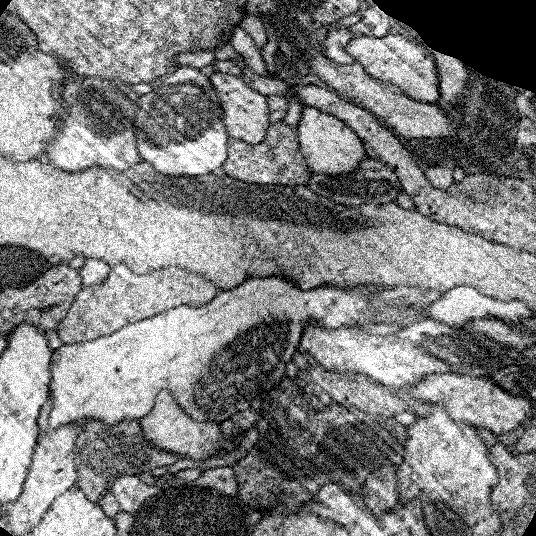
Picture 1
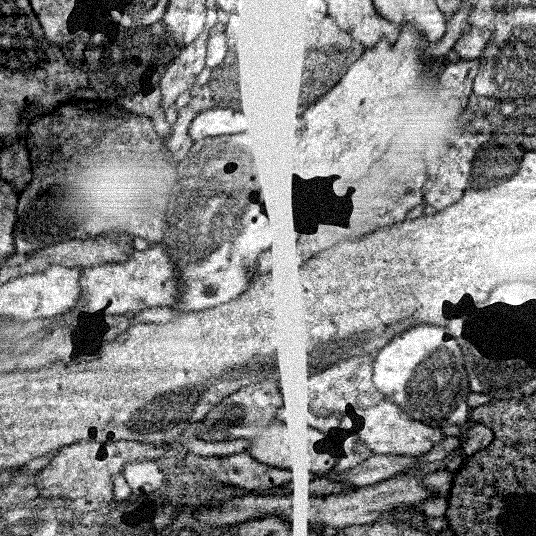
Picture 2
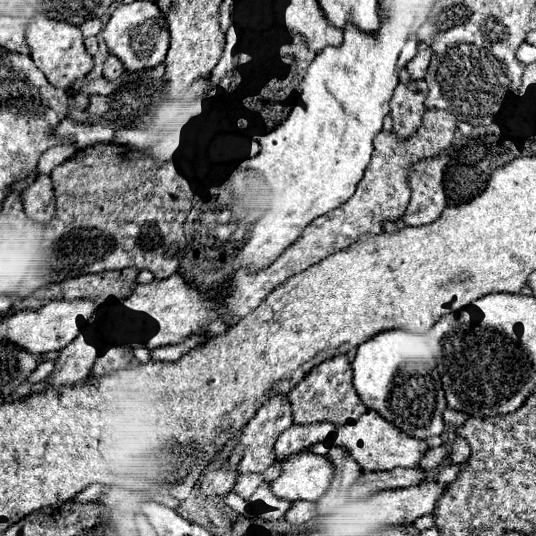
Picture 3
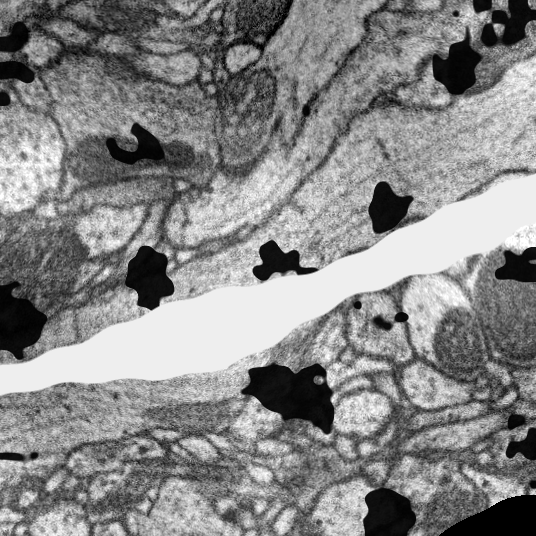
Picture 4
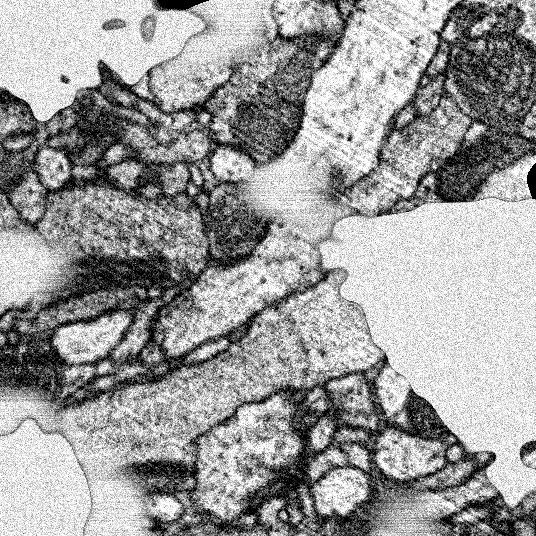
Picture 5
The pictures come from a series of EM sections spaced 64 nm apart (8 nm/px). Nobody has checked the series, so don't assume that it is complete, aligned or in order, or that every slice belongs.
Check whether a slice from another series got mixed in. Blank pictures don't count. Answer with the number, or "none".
none

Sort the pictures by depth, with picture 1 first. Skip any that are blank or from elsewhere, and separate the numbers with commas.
1, 2, 3, 4, 5

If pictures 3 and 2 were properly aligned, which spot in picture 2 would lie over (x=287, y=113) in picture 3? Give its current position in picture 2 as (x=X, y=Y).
(x=327, y=92)

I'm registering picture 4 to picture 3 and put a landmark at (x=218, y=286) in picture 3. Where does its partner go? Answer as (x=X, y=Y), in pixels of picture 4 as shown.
(x=248, y=192)

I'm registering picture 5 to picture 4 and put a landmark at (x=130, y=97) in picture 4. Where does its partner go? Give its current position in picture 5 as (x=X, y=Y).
(x=117, y=208)

